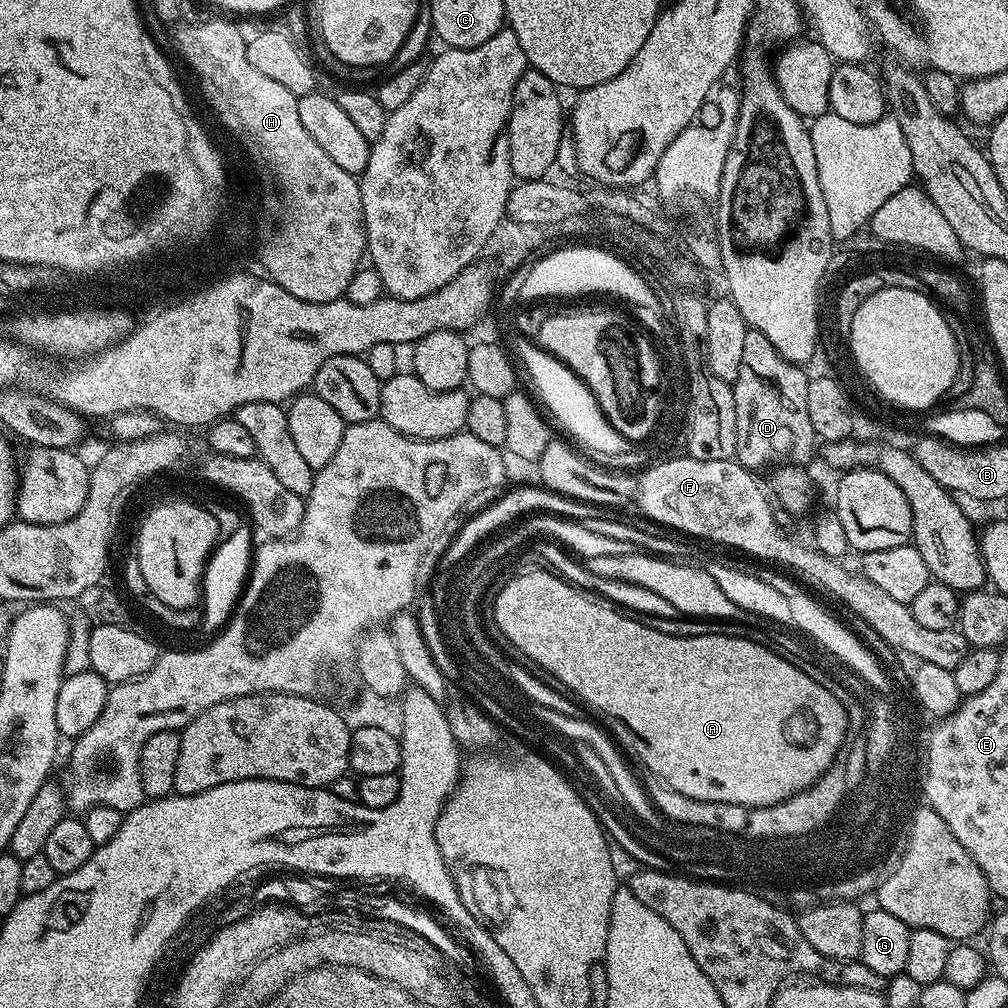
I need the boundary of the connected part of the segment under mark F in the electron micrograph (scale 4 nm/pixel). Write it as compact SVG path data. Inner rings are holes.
M682 456L675 460L660 460L644 469L638 477L638 503L645 517L652 522L685 537L697 536L700 540L713 540L716 544L725 544L728 548L737 548L748 556L757 556L760 560L773 560L776 564L785 564L796 572L801 572L812 584L817 584L824 592L829 592L836 600L841 600L856 616L861 616L886 643L921 664L942 666L942 670L953 670L968 657L970 645L956 628L950 630L926 630L926 626L918 626L918 618L914 618L911 607L890 598L879 586L874 586L859 571L851 572L843 568L839 559L832 559L807 544L799 544L787 536L785 529L776 520L776 512L772 508L773 501L769 493L756 481L757 473L744 468L735 459L731 460L696 460L693 456Z

